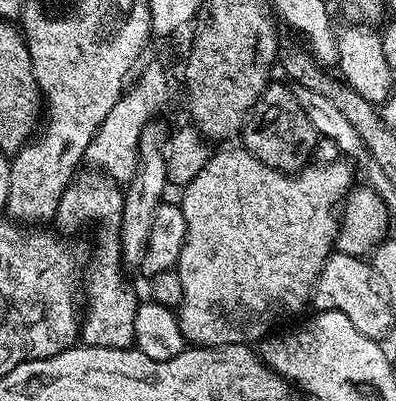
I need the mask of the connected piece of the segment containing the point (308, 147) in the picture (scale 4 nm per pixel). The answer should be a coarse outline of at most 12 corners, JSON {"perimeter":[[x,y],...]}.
{"perimeter":[[270,82],[239,132],[246,151],[296,176],[319,136],[293,87]]}

